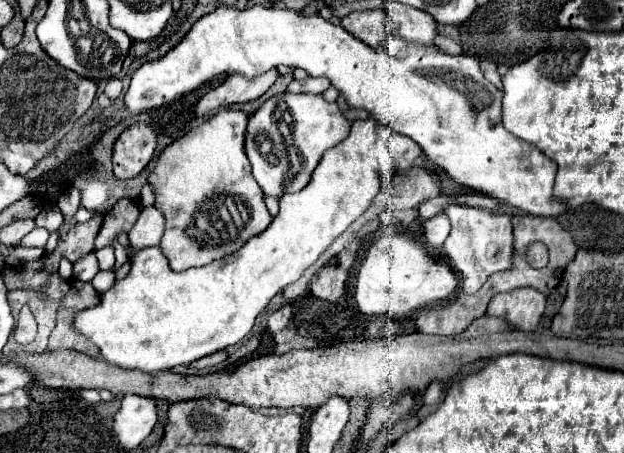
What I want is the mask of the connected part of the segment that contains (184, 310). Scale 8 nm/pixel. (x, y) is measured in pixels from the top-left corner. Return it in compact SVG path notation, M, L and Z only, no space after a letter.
M374 117L354 121L346 141L326 151L326 155L314 169L310 183L298 193L282 195L280 213L272 219L270 227L264 233L252 237L236 253L220 257L206 267L192 267L176 273L170 269L160 247L132 251L128 237L120 235L118 243L124 247L130 263L128 275L124 279L116 279L114 285L100 295L98 305L76 311L72 327L80 331L86 339L90 339L100 349L100 353L142 351L144 373L170 371L180 365L190 365L206 355L212 355L238 343L248 335L256 317L268 307L272 297L280 293L286 285L294 283L302 275L302 271L308 269L332 245L332 241L372 205L380 187L380 177L387 177L390 185L395 169L392 167L392 153L388 151L386 143L388 133L380 133L380 127L382 125Z

